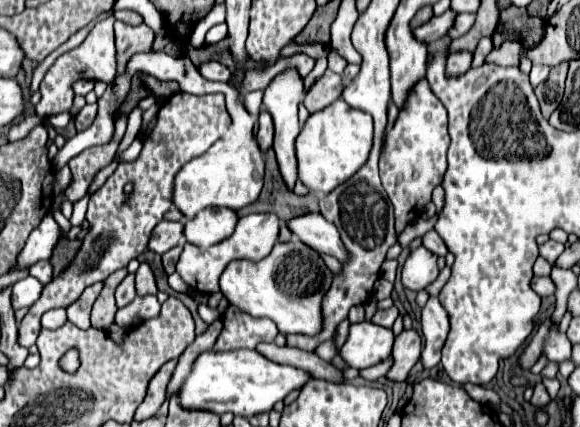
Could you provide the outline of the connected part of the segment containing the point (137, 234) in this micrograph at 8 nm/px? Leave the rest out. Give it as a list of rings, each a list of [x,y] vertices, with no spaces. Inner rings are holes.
[[[177,92],[161,104],[155,126],[147,134],[141,154],[133,162],[121,162],[117,170],[107,178],[107,182],[89,198],[89,206],[87,206],[89,232],[85,234],[81,248],[77,250],[69,266],[51,284],[43,288],[41,298],[29,308],[25,318],[19,322],[21,346],[29,348],[35,344],[41,330],[43,312],[51,308],[67,308],[71,302],[75,302],[81,296],[81,292],[87,286],[95,282],[103,282],[115,270],[125,268],[145,248],[157,254],[165,254],[167,250],[171,250],[181,242],[183,224],[163,220],[165,212],[173,206],[171,204],[173,178],[183,164],[201,156],[211,144],[215,144],[229,130],[229,124],[231,124],[231,116],[225,108],[225,96],[221,94],[195,96],[187,92]],[[125,182],[133,184],[133,190],[127,196],[123,192]]]

